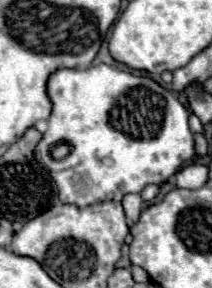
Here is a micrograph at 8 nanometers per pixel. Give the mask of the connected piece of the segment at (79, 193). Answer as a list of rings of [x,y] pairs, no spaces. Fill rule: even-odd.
[[[106,63],[90,65],[88,69],[58,69],[48,79],[48,97],[54,109],[48,119],[48,131],[42,135],[34,155],[36,161],[50,171],[62,203],[86,207],[108,199],[122,201],[126,193],[140,193],[152,183],[162,185],[182,165],[194,159],[194,139],[188,127],[188,111],[170,91],[160,87],[148,75],[134,75]],[[58,141],[70,143],[72,151],[64,159],[54,161],[50,149]]]

